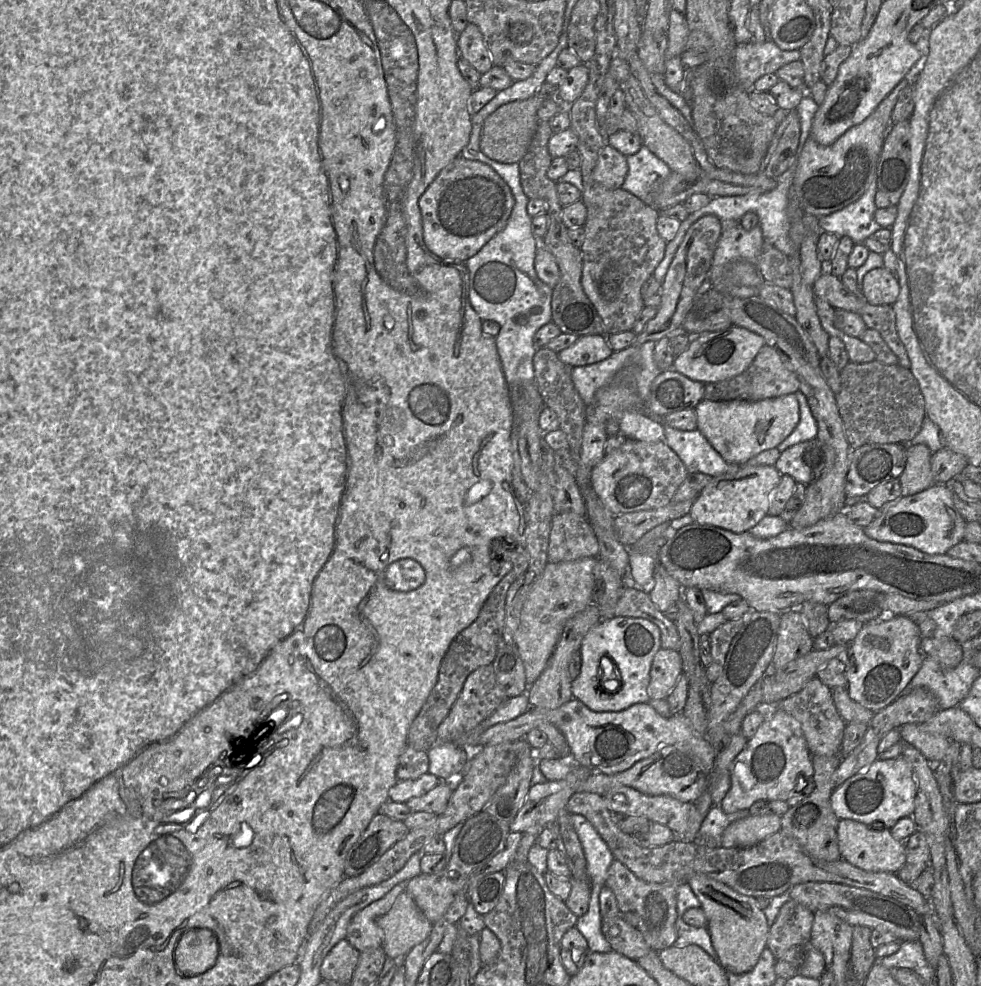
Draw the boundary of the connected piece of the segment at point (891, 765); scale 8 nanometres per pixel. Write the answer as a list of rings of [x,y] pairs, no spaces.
[[[901,755],[888,760],[877,759],[868,768],[856,773],[831,794],[831,807],[839,819],[852,819],[867,825],[883,823],[893,827],[903,817],[914,811],[917,784],[910,764]]]

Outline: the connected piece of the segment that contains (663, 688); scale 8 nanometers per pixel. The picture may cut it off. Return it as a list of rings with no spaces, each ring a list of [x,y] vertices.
[[[661,648],[653,658],[648,695],[650,699],[666,699],[683,674],[678,651]]]

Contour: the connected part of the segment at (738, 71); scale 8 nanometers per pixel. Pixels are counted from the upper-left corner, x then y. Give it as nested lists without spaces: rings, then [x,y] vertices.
[[[771,40],[761,43],[747,42],[734,48],[731,67],[735,82],[741,88],[751,91],[760,77],[776,73],[782,66],[800,61],[799,50],[782,50]]]

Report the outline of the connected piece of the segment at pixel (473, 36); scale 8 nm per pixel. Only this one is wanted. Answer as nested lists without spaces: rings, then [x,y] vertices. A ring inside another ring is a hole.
[[[469,23],[458,34],[457,46],[460,57],[466,60],[480,74],[486,73],[493,67],[491,54],[481,31],[475,24]]]

